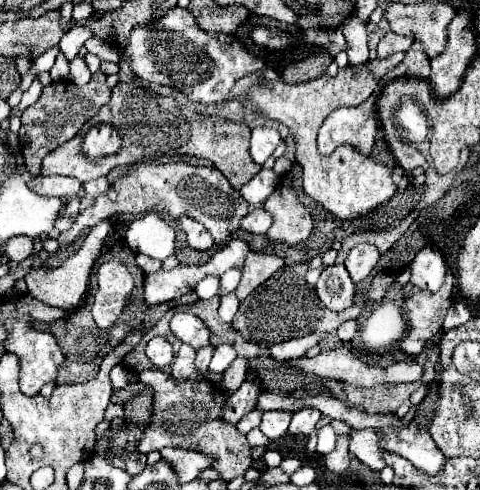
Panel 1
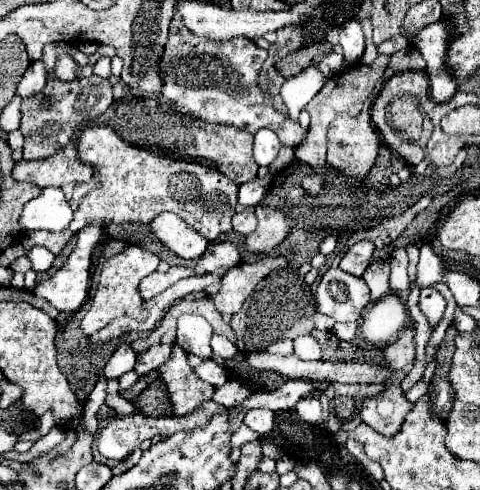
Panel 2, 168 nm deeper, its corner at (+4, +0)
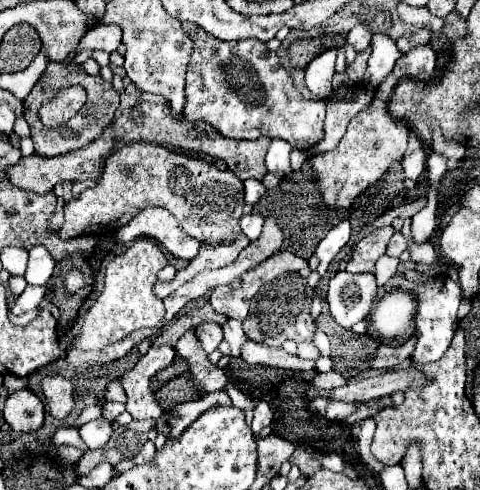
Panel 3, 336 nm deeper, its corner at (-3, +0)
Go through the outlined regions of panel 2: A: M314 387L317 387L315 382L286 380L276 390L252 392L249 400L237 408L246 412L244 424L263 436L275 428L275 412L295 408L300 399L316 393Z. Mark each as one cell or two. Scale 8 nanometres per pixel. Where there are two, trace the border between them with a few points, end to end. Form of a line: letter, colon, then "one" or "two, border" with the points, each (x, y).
A: two, border (246, 412), (254, 407), (270, 408), (274, 412)

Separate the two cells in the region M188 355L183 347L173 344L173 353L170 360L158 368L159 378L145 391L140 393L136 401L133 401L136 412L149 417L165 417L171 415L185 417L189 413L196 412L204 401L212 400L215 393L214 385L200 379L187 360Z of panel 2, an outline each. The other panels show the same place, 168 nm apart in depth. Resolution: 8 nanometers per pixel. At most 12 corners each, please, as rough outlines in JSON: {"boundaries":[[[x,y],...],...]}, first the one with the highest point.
{"boundaries":[[[173,344],[158,368],[173,416],[212,400],[214,385],[200,379],[183,347]],[[156,379],[133,404],[136,412],[165,417],[173,412],[165,383]]]}

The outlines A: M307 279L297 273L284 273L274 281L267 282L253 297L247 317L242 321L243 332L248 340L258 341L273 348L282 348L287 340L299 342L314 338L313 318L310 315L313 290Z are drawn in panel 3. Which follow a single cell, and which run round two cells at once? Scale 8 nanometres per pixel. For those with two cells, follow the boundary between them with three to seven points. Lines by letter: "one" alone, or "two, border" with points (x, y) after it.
A: one

